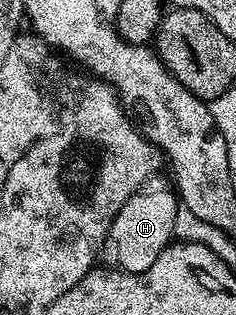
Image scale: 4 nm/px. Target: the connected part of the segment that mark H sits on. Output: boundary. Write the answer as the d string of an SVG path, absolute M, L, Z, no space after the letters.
M157 175L146 181L137 194L124 203L120 213L113 219L102 250L107 266L135 275L150 269L164 248L170 245L180 203L171 182L162 178L163 176Z

